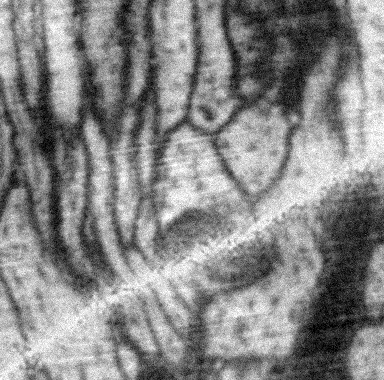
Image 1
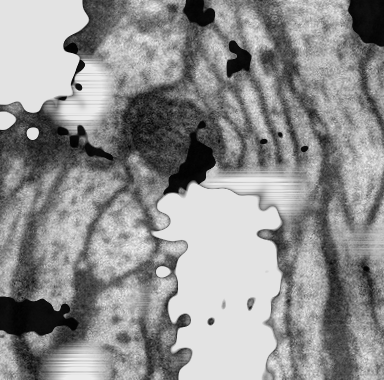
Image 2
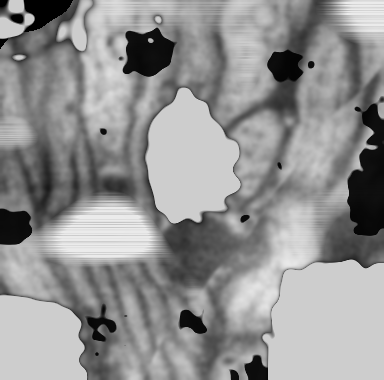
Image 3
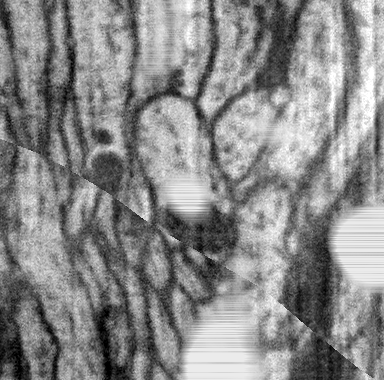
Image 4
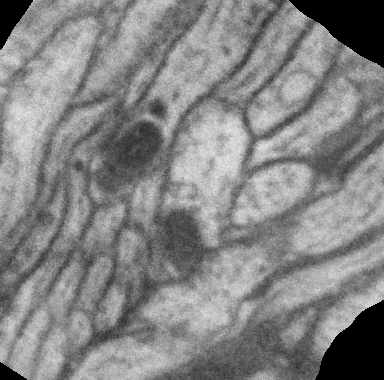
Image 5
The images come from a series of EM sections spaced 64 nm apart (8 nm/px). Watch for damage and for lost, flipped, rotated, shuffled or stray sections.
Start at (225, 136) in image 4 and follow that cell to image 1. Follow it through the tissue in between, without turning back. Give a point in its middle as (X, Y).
(255, 146)

